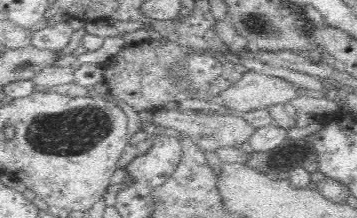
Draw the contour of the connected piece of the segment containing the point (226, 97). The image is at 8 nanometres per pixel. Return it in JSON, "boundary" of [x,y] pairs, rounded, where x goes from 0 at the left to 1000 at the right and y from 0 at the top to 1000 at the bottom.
{"boundary":[[[672,312],[675,358],[655,381],[647,381],[625,422],[625,459],[611,468],[630,468],[630,486],[653,495],[655,505],[709,505],[709,495],[748,495],[765,477],[798,477],[801,468],[832,468],[835,436],[824,399],[810,372],[782,358],[776,349],[756,349],[754,339],[734,339],[728,326],[700,321],[700,312]]]}

